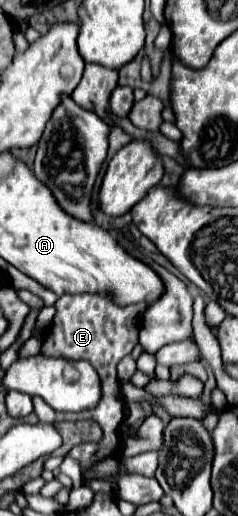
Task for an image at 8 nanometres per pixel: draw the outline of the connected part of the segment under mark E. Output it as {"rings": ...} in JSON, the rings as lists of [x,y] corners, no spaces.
{"rings":[[[74,294],[74,296],[62,296],[58,298],[56,306],[56,316],[50,324],[50,328],[44,332],[44,344],[42,344],[42,354],[44,356],[54,356],[54,358],[72,358],[72,360],[88,360],[94,370],[100,376],[100,386],[102,386],[102,398],[100,402],[84,412],[56,412],[52,410],[42,398],[32,396],[34,412],[40,418],[40,422],[54,422],[54,420],[96,420],[104,432],[102,440],[98,442],[86,442],[74,446],[68,456],[80,462],[82,472],[88,472],[92,466],[106,458],[118,458],[118,480],[126,474],[142,474],[142,476],[154,476],[156,466],[158,466],[158,452],[142,452],[136,456],[118,456],[118,448],[122,444],[120,438],[120,426],[124,420],[124,396],[120,392],[120,380],[116,374],[116,364],[132,352],[134,344],[138,342],[138,328],[140,328],[140,318],[144,314],[144,306],[116,306],[108,302],[108,298],[100,298],[94,294]]]}

